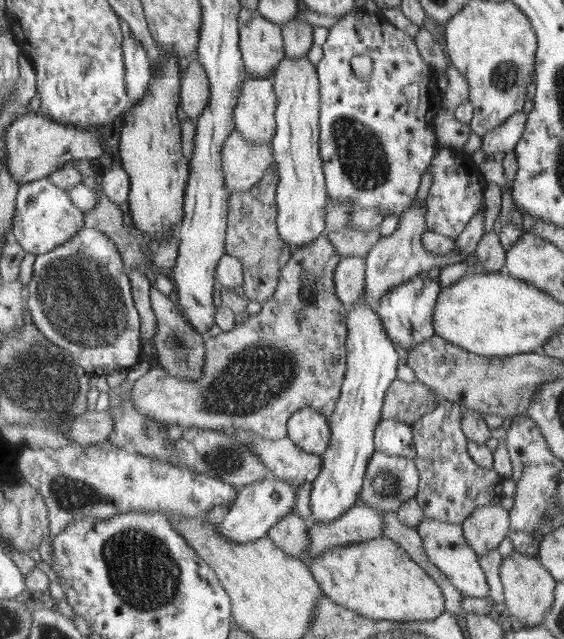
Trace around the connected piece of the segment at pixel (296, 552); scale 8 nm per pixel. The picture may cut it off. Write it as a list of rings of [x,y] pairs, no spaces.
[[[288,513],[284,519],[278,521],[272,530],[268,531],[267,536],[272,538],[273,541],[284,552],[292,557],[302,559],[309,565],[311,559],[308,557],[308,549],[310,549],[310,534],[308,534],[308,524],[306,520],[302,520],[298,513]]]

